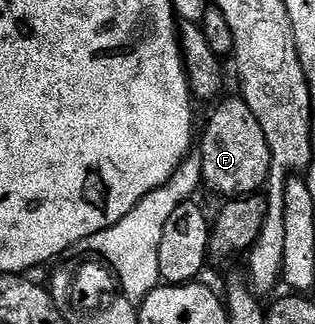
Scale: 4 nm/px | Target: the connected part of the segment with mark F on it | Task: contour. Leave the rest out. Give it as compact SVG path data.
M228 98L218 101L212 107L213 115L210 116L205 131L202 134L200 131L199 134L201 180L204 189L222 194L222 199L225 200L258 193L268 182L271 172L271 148L267 148L267 136L263 136L259 120L255 120L244 98Z

